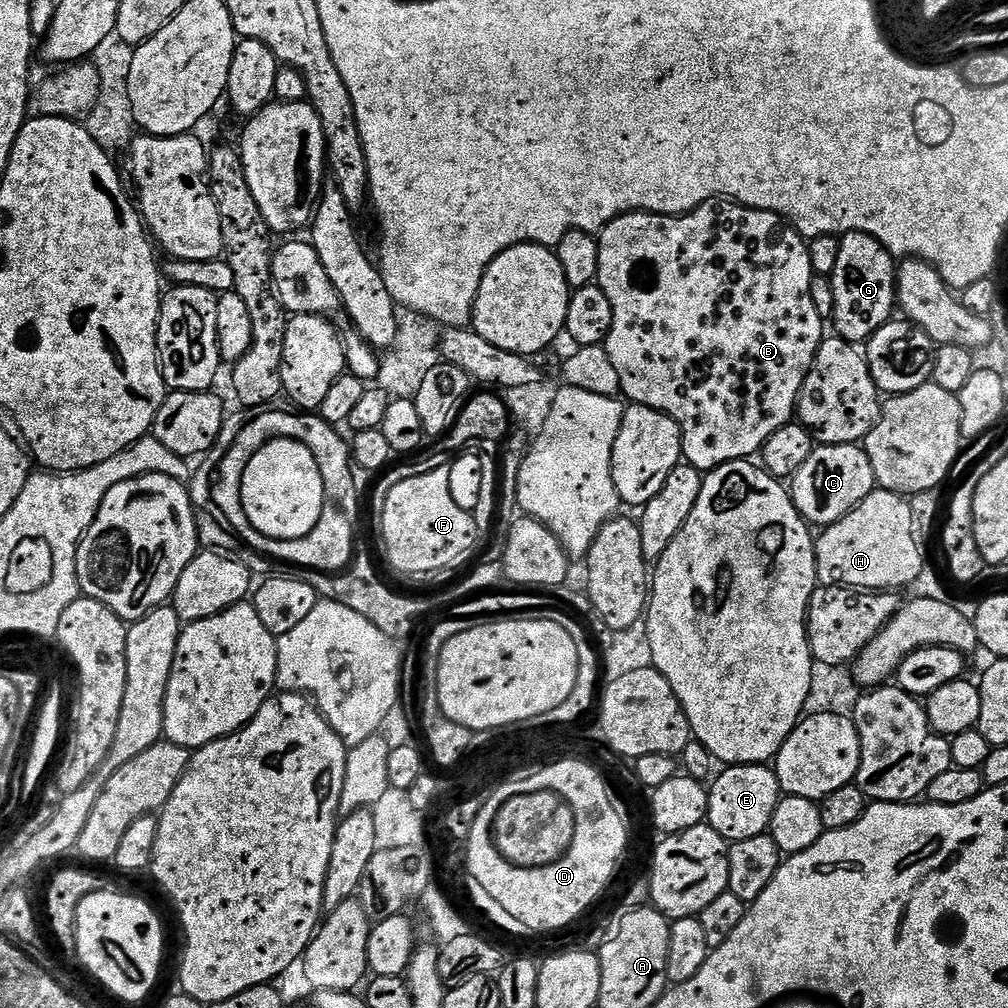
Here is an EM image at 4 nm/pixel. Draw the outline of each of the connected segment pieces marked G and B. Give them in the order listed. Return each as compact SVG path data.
M845 232L840 237L838 266L834 266L834 274L830 277L834 290L834 310L830 320L836 323L835 331L843 340L857 346L863 345L883 324L893 319L898 308L897 267L892 253L870 234Z
M727 198L707 200L702 202L702 206L698 206L692 212L686 212L682 216L663 216L657 212L621 212L618 218L614 218L609 224L605 224L600 229L598 239L600 242L600 253L598 254L598 274L596 278L600 289L606 294L606 298L610 298L610 306L612 307L612 329L608 331L608 338L604 341L602 347L610 354L610 362L614 362L614 370L618 370L618 382L620 383L621 393L633 404L650 406L654 410L664 412L670 418L674 418L674 422L680 427L680 446L683 459L687 463L693 464L702 473L713 472L715 468L728 464L731 460L746 460L755 457L760 449L764 447L766 438L770 438L770 434L774 434L774 430L786 426L793 419L794 413L798 408L800 391L806 382L806 374L810 370L812 363L816 361L820 343L826 339L826 331L824 332L825 317L818 314L818 310L814 306L814 298L810 294L814 273L810 266L808 241L787 220L783 220L777 212L763 212L757 208L747 208L745 204L737 204L736 201Z

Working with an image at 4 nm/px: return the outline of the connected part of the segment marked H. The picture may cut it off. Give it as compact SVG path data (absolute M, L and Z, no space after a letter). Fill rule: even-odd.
M877 487L850 514L827 525L816 542L816 579L821 585L838 584L842 588L861 590L901 590L912 584L924 568L925 549L914 542L912 505L897 492Z

